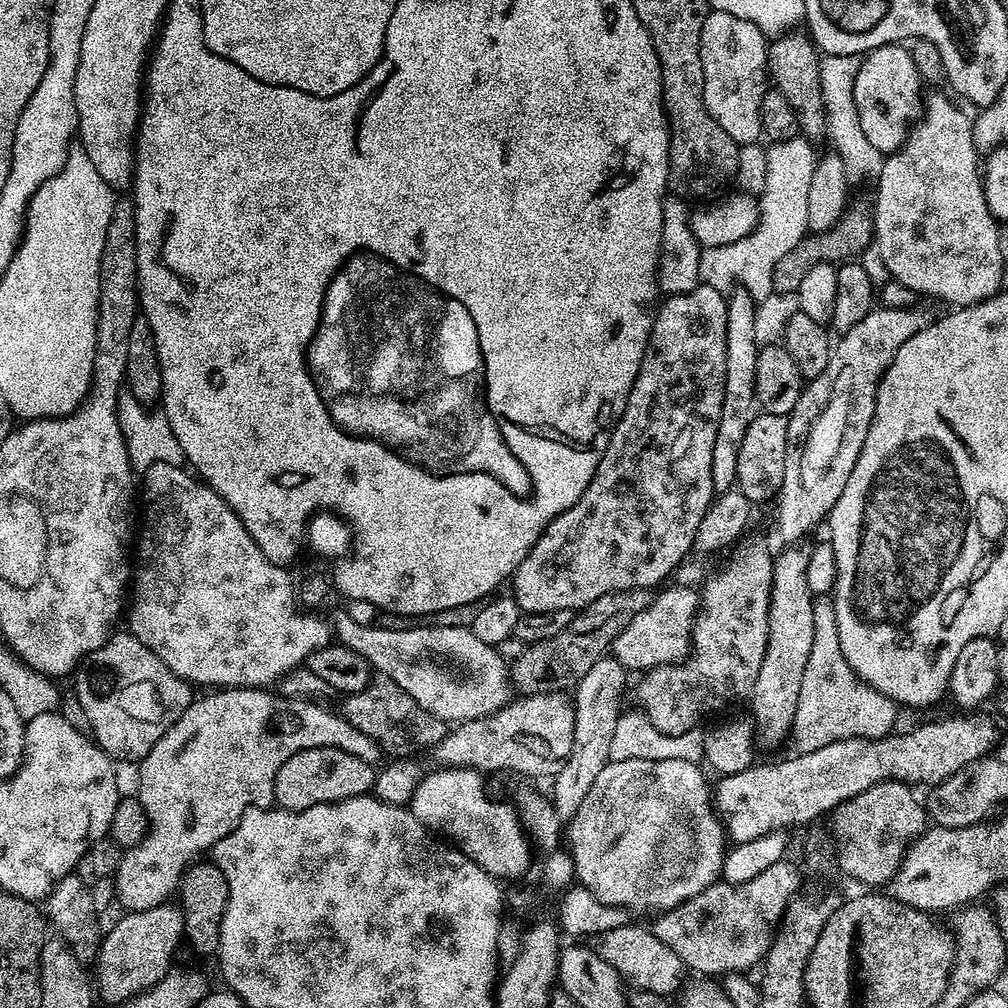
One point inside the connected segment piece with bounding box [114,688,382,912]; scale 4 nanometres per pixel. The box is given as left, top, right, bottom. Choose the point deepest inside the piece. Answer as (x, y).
(221, 757)

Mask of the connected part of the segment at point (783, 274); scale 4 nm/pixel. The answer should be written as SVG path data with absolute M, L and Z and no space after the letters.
M853 199L844 209L842 218L838 218L838 222L829 232L814 232L805 235L804 239L798 242L798 246L794 246L794 250L790 250L790 254L786 254L786 258L782 258L778 266L774 266L773 289L777 293L796 292L806 272L816 263L836 264L859 257L874 240L873 211L873 205L869 201L867 204L864 200Z

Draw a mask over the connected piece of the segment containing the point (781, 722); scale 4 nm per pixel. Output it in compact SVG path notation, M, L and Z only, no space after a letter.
M788 546L781 556L775 557L772 565L772 597L768 615L768 641L766 658L762 658L762 670L758 670L758 682L754 682L750 703L755 735L759 743L776 744L783 736L787 737L792 730L794 710L798 710L798 690L802 690L802 674L810 658L810 646L814 646L814 591L808 585L808 552L804 546Z

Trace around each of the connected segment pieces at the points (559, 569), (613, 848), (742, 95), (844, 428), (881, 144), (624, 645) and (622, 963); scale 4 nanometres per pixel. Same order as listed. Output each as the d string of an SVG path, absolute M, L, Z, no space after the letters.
M700 284L686 294L667 297L657 307L652 317L652 329L648 335L648 345L640 363L634 386L628 395L624 412L612 428L612 437L598 462L598 470L586 486L582 498L574 502L562 514L558 514L544 527L544 533L534 542L532 549L522 558L522 562L510 577L510 594L518 602L521 613L549 612L550 610L579 610L585 608L594 598L602 598L602 594L621 592L631 588L655 589L663 585L664 579L671 577L676 568L683 564L693 551L694 534L698 534L698 522L706 514L714 499L712 486L712 459L714 458L714 434L718 434L718 418L722 414L722 394L726 382L726 334L727 334L727 299L725 293L714 290L714 286Z
M609 760L586 794L578 814L567 821L567 851L576 867L579 887L590 890L598 902L618 906L629 914L663 914L717 883L724 871L726 833L714 811L714 792L699 763L690 760Z
M715 10L709 11L700 35L704 101L706 110L734 138L736 144L754 144L761 139L760 106L769 83L766 33L746 18L734 18Z
M878 306L868 312L857 325L844 332L833 345L830 362L827 370L833 375L837 375L833 381L833 395L830 404L824 408L822 414L816 418L808 434L807 443L804 444L801 461L796 458L786 458L786 469L783 475L782 486L776 499L776 524L781 538L786 544L796 544L802 539L816 524L820 523L831 512L841 497L842 490L849 481L850 473L854 470L854 463L861 454L862 444L869 433L870 422L873 421L874 410L877 402L877 386L884 376L885 370L894 355L914 334L920 332L928 323L931 323L932 316L926 311L913 306L910 308L886 308Z
M903 43L883 44L867 53L860 60L860 69L854 78L854 106L858 110L858 122L862 125L862 134L873 144L874 150L891 154L899 152L908 130L922 111L922 81L914 66L914 58L910 58L907 47Z
M665 587L657 591L650 606L638 614L626 626L610 649L611 659L617 660L626 670L647 670L660 664L678 664L689 655L692 642L692 623L696 620L700 600L691 588Z
M635 922L623 924L618 930L610 930L597 937L596 949L599 956L610 962L610 966L614 966L633 989L641 988L659 996L671 997L681 987L680 972L685 971L684 963L674 950L670 950L670 946L666 946L666 942L654 938L651 927L639 928Z

